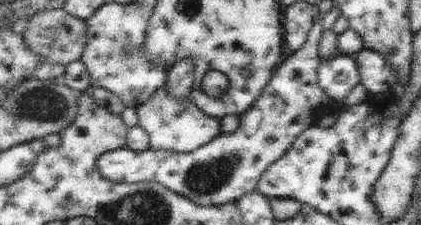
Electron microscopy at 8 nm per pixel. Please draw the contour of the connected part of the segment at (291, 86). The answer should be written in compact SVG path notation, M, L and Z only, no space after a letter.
M316 16L306 44L278 66L257 101L240 115L238 131L221 134L192 152L137 151L128 147L103 152L97 161L102 177L119 183L154 181L206 208L226 204L256 190L262 173L286 154L296 138L313 127L324 112L335 112L337 108L337 103L319 85L317 76L322 62L318 55L322 19Z

